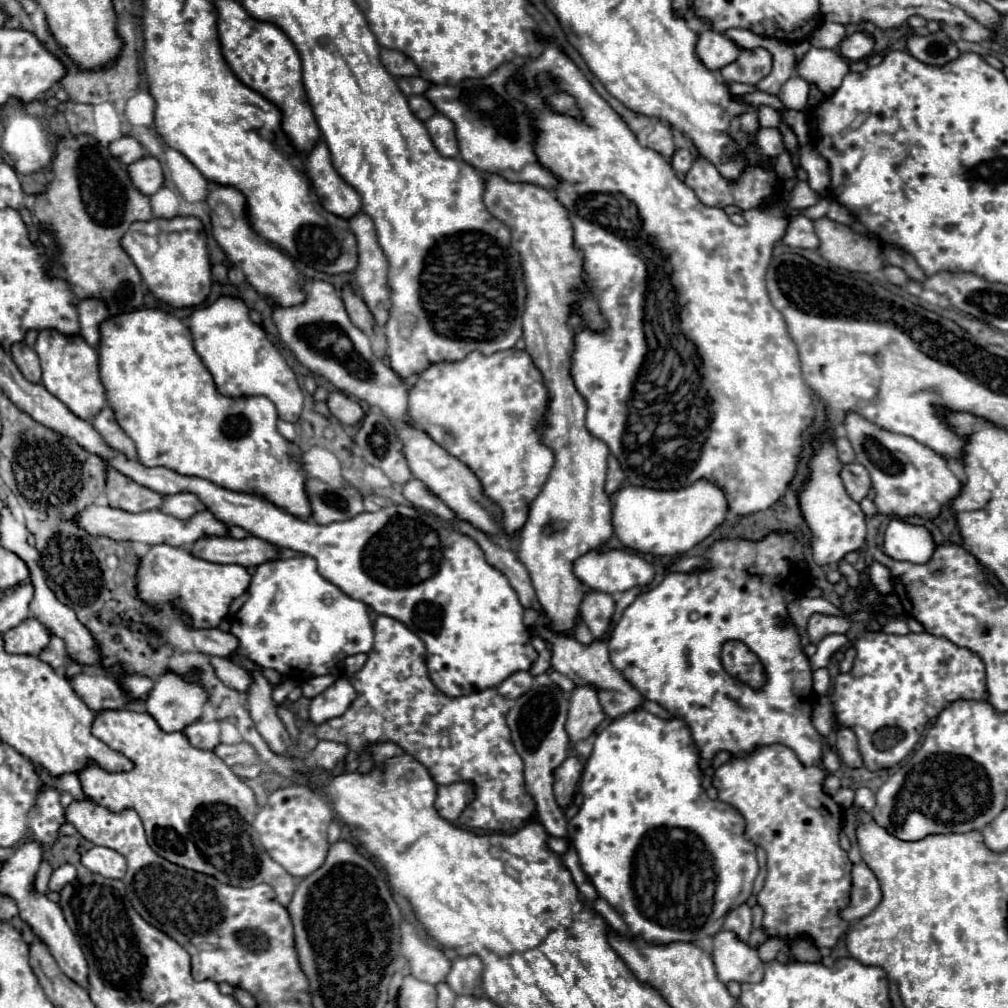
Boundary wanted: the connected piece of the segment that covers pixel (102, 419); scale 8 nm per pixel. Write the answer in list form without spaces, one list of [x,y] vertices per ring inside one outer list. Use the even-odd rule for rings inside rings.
[[[103,408],[95,420],[93,420],[93,428],[101,434],[101,438],[105,438],[105,442],[109,442],[109,446],[113,446],[113,450],[125,454],[127,458],[137,458],[133,440],[121,430],[121,426],[115,420],[115,414],[111,408]]]

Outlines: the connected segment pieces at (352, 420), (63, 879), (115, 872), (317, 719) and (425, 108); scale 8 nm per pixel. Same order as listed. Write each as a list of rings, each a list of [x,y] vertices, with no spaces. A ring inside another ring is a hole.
[[[331,392],[331,394],[329,394],[329,400],[327,400],[327,406],[329,406],[331,414],[333,414],[337,420],[341,420],[343,424],[355,426],[355,424],[359,424],[361,418],[365,416],[361,404],[355,402],[353,398],[345,396],[343,392]]]
[[[63,864],[63,866],[59,866],[59,868],[53,872],[53,876],[51,876],[51,880],[49,880],[49,890],[61,892],[63,886],[67,886],[73,878],[75,878],[75,866]]]
[[[93,846],[87,850],[81,858],[83,866],[89,868],[95,874],[101,874],[105,878],[123,878],[127,870],[127,860],[117,850],[105,848],[105,846]]]
[[[347,677],[339,678],[323,694],[319,694],[311,700],[311,708],[309,708],[311,722],[323,724],[325,720],[345,714],[345,710],[353,702],[353,698],[355,698],[355,690],[353,690],[351,682],[347,680]]]
[[[409,96],[407,100],[409,100],[409,108],[413,110],[413,114],[417,114],[417,118],[421,118],[423,122],[435,114],[433,104],[425,96]]]

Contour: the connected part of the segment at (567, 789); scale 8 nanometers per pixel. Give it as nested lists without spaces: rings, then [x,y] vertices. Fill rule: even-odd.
[[[569,756],[555,772],[555,784],[553,784],[553,790],[555,790],[555,798],[557,798],[557,804],[565,810],[569,804],[571,804],[571,798],[573,798],[573,792],[577,788],[577,782],[579,782],[579,776],[581,776],[581,762],[577,756]]]

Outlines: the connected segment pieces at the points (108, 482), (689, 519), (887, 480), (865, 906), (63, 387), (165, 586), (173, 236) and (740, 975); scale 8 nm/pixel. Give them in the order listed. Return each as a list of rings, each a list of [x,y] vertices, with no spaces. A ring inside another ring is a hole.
[[[109,468],[105,478],[105,492],[111,508],[121,508],[127,512],[145,512],[161,506],[163,496],[155,490],[149,490],[125,474]]]
[[[707,480],[681,490],[651,490],[627,486],[617,492],[611,524],[619,542],[635,552],[653,556],[681,556],[705,540],[727,516],[725,494]]]
[[[849,414],[843,426],[847,430],[849,442],[853,444],[855,460],[871,472],[873,488],[877,492],[875,506],[879,514],[895,514],[901,518],[917,516],[923,520],[933,520],[941,514],[941,508],[951,504],[951,500],[961,492],[963,484],[949,470],[947,462],[917,440],[887,432],[859,414]]]
[[[859,862],[853,866],[853,890],[851,890],[851,904],[847,910],[841,912],[841,916],[849,922],[859,920],[867,914],[871,914],[877,904],[881,902],[881,886],[875,878],[875,874],[865,866],[865,862]]]
[[[41,330],[35,350],[41,358],[41,370],[43,370],[43,386],[59,398],[67,408],[87,420],[89,416],[95,416],[107,402],[105,388],[101,386],[99,370],[97,370],[97,350],[91,348],[79,334],[75,336],[63,336],[57,330]]]
[[[157,544],[139,562],[137,590],[139,598],[155,606],[177,606],[191,616],[195,628],[215,628],[227,616],[229,604],[249,588],[251,576],[237,564],[211,564],[191,556],[187,550]]]
[[[177,216],[171,220],[153,218],[149,222],[135,222],[121,238],[121,246],[135,262],[147,288],[161,302],[173,308],[193,308],[209,296],[213,284],[211,262],[207,254],[205,230],[199,218]]]
[[[721,930],[713,940],[713,962],[723,984],[761,982],[765,964],[759,960],[757,950],[749,948],[733,932],[727,930]]]

